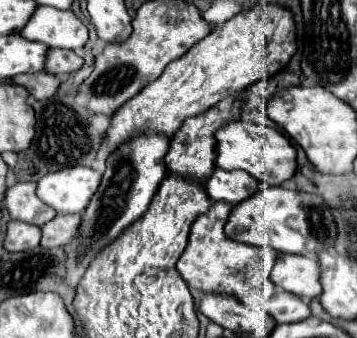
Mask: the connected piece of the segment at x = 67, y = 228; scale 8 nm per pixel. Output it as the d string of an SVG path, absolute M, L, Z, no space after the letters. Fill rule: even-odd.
M59 214L47 224L43 224L41 246L55 248L55 246L65 246L71 240L75 240L75 232L79 232L79 220L83 220L83 214L65 214L65 216Z

